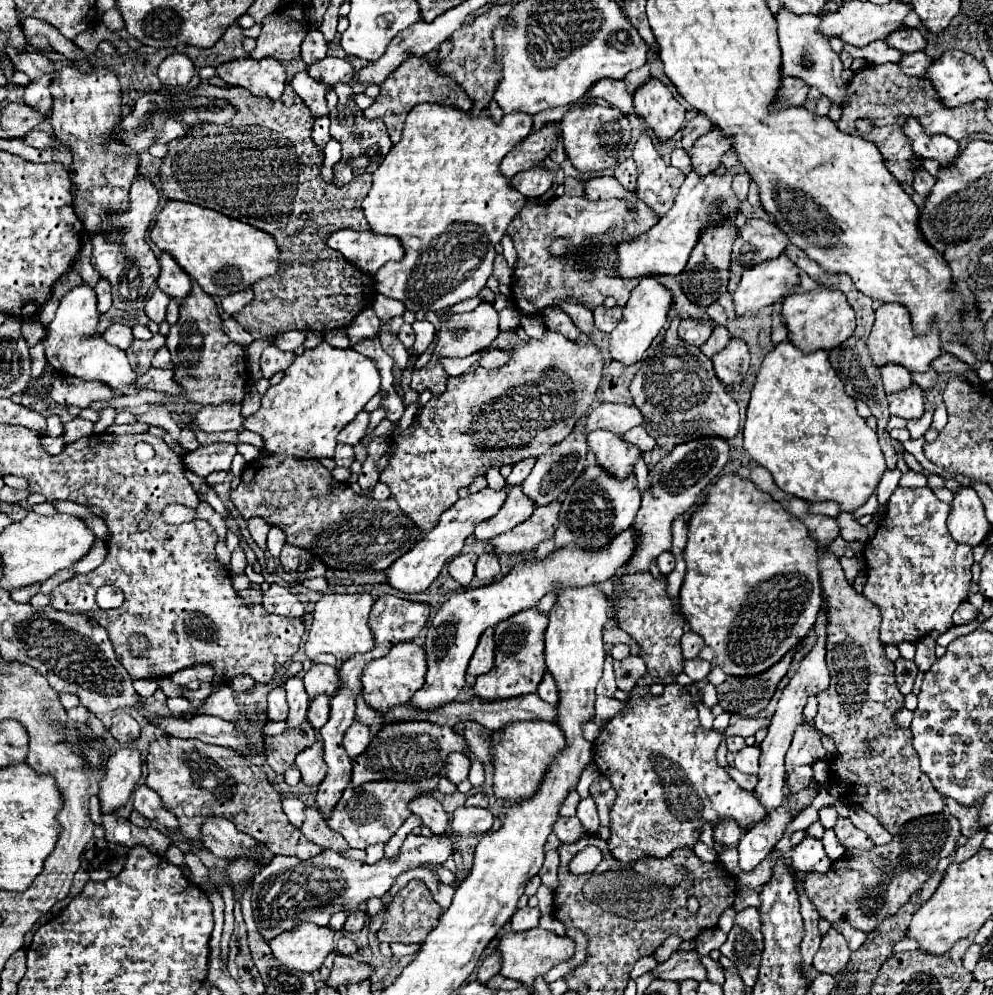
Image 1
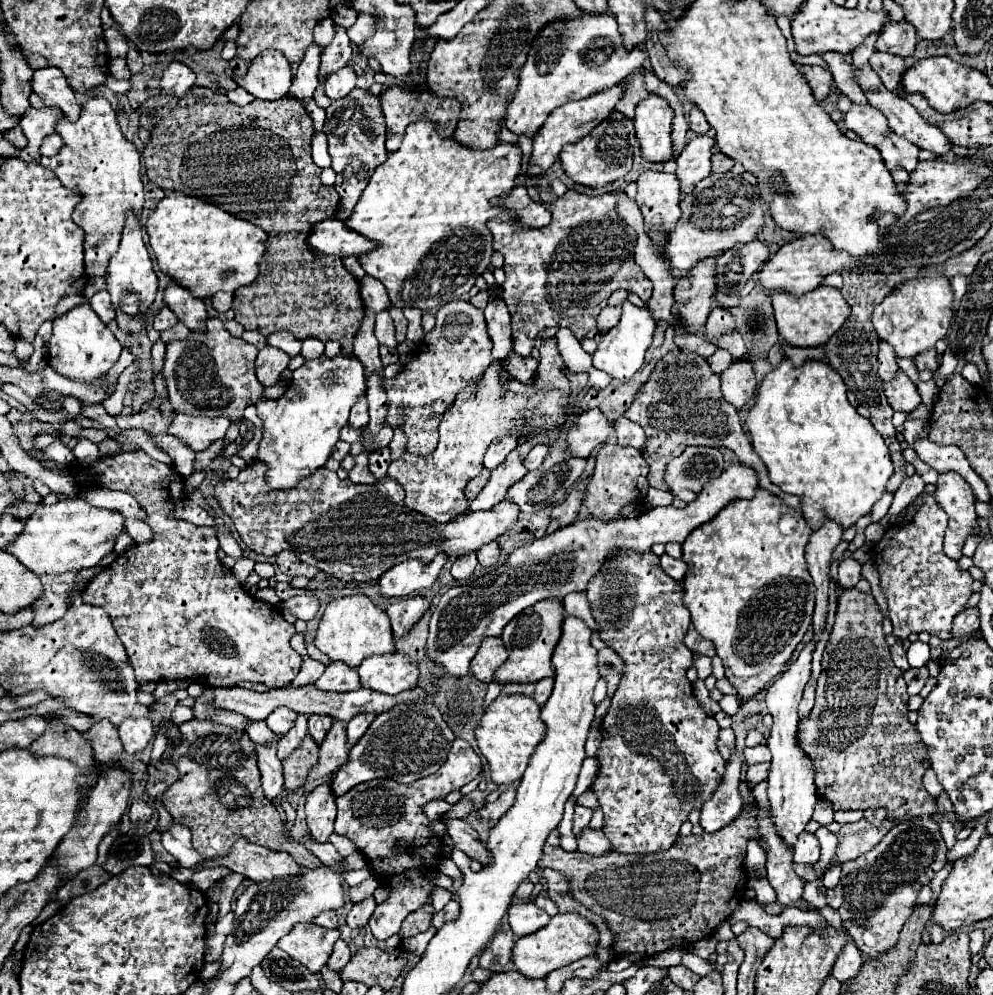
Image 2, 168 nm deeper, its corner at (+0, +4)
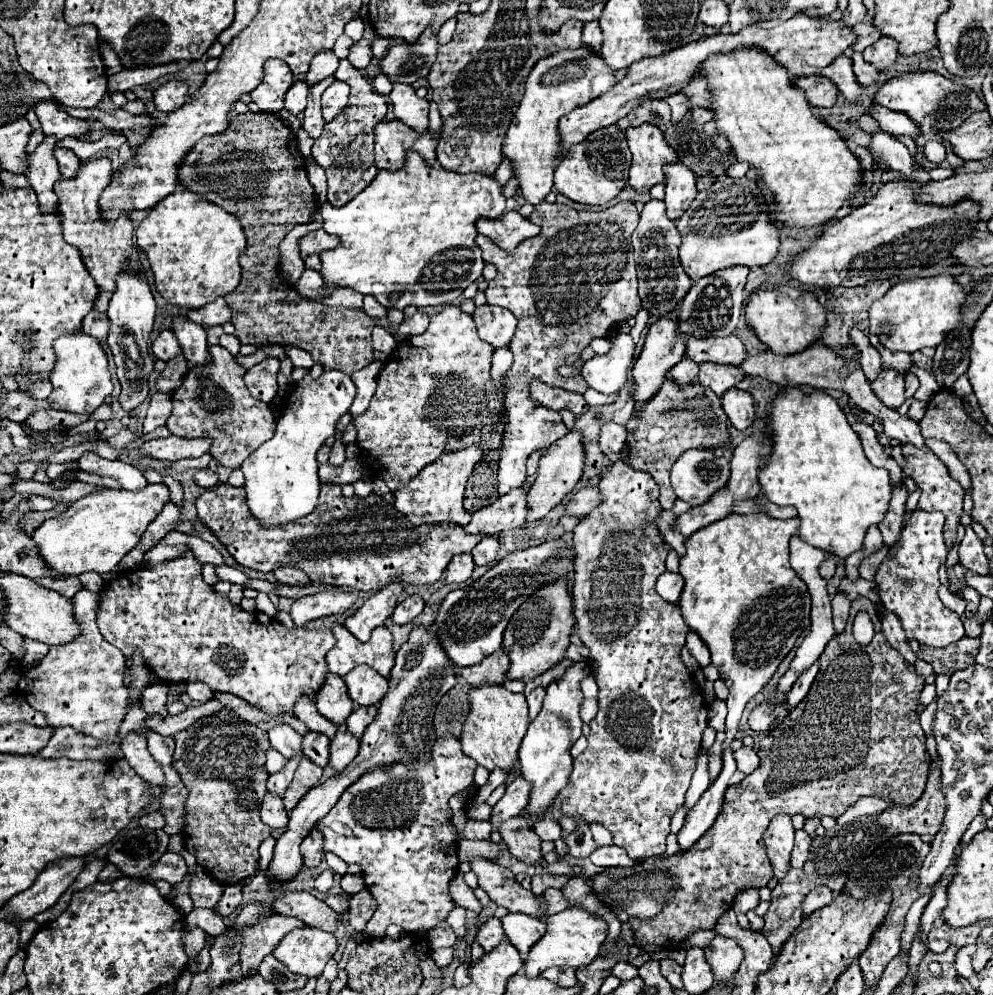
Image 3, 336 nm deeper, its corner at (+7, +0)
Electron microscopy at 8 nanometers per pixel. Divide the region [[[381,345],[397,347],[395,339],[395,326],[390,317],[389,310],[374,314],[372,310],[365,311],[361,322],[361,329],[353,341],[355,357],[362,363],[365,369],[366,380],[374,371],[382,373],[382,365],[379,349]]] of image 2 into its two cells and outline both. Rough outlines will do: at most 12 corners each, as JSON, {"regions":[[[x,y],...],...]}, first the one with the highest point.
{"regions":[[[365,311],[353,341],[355,357],[364,366],[366,380],[382,373],[374,336],[376,314]],[[389,310],[376,314],[374,336],[380,345],[397,347]]]}

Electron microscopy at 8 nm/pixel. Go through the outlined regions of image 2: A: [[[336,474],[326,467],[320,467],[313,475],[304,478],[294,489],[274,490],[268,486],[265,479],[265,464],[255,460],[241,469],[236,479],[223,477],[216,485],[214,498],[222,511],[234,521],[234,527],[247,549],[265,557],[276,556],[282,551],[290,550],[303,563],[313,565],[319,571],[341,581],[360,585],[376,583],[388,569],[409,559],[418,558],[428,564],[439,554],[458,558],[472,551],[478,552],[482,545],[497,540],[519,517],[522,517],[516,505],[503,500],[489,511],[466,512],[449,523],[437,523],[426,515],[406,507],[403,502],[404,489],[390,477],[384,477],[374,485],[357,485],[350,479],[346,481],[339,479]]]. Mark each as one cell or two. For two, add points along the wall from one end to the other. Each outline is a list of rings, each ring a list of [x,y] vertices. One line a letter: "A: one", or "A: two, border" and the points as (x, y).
A: one

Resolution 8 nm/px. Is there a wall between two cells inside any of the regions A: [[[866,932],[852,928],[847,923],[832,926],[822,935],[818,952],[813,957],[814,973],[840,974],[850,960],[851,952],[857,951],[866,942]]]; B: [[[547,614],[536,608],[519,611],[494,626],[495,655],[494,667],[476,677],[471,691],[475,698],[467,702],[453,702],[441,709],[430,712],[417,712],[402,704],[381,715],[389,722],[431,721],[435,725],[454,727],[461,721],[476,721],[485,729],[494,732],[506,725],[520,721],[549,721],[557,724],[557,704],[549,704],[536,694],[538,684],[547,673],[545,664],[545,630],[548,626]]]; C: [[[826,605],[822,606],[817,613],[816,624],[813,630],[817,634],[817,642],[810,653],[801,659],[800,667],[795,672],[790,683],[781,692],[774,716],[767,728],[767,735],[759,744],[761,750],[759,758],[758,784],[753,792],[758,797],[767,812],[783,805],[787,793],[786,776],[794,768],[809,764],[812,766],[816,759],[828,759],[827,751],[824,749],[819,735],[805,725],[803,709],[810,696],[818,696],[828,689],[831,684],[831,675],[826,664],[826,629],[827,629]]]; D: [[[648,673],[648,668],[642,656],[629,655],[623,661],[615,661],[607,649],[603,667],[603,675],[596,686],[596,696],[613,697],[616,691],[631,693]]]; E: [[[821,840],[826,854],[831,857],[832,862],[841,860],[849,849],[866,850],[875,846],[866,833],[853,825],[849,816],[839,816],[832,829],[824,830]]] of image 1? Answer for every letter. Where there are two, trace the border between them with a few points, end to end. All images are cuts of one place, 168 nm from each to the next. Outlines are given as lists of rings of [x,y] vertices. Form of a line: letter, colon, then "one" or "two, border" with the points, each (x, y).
A: two, border (838, 927), (838, 932), (846, 941), (851, 951)
B: two, border (535, 693), (530, 692), (491, 701), (475, 698)
C: two, border (804, 723), (793, 733), (785, 753), (785, 776)
D: two, border (614, 659), (612, 665), (618, 689)
E: two, border (833, 827), (838, 841), (847, 849)

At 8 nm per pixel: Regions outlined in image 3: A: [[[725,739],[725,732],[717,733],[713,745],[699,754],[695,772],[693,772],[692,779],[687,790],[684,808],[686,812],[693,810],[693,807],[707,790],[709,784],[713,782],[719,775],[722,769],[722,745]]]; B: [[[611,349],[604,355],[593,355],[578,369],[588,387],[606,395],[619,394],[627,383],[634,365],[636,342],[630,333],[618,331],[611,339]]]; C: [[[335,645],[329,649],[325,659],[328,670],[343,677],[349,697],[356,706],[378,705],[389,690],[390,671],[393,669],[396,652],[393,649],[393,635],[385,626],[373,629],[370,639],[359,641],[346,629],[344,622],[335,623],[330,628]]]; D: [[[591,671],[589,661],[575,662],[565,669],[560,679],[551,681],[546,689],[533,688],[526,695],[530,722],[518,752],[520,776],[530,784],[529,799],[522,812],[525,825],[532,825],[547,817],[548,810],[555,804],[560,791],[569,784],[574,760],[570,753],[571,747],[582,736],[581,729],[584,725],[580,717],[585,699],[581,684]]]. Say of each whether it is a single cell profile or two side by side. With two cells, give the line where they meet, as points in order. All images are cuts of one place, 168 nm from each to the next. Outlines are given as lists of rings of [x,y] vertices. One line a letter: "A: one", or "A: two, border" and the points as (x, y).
A: two, border (705, 751), (707, 772), (712, 781)
B: one
C: two, border (343, 677), (357, 664), (363, 663), (368, 664), (387, 678)
D: two, border (546, 689), (540, 711), (530, 720)

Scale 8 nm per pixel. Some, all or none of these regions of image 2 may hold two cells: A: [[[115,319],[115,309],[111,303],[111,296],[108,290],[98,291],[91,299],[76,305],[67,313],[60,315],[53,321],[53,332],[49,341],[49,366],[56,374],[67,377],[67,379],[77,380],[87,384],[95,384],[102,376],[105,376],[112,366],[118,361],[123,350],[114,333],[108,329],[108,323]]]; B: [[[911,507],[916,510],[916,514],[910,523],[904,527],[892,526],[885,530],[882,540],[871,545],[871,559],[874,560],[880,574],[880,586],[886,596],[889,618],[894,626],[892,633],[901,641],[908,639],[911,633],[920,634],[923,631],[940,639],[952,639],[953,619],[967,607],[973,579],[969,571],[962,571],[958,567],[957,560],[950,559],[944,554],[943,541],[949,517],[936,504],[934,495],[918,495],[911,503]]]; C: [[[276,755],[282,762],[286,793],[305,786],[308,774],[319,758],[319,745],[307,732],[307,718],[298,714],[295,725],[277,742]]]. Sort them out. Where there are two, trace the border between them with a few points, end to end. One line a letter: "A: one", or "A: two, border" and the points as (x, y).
A: two, border (88, 301), (93, 312), (106, 326)
B: one
C: two, border (308, 736), (296, 749), (282, 762)

